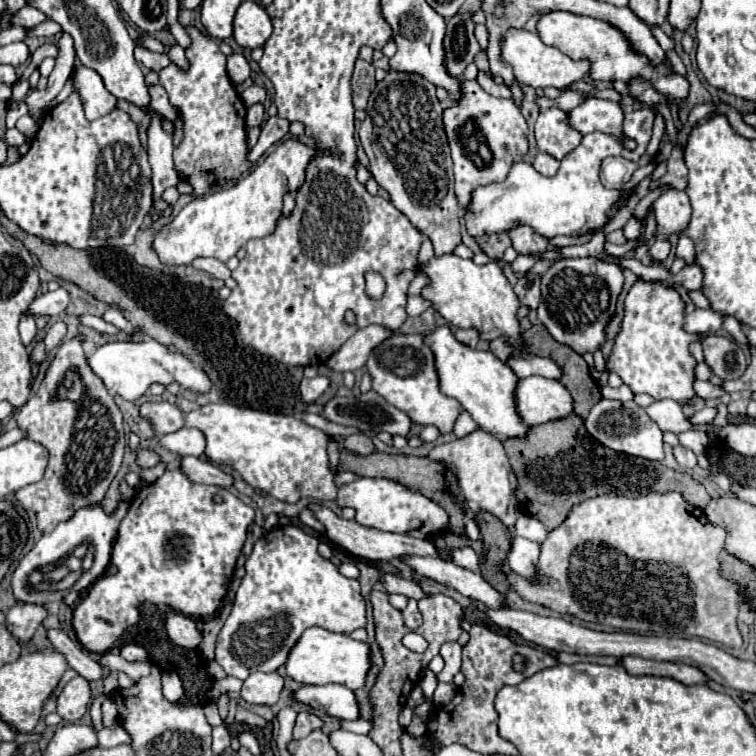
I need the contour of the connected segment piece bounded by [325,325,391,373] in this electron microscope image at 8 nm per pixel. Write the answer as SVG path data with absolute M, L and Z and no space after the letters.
M369 325L359 329L355 335L351 335L327 361L325 365L333 371L345 373L361 369L367 361L367 355L371 349L375 349L381 341L385 341L391 335L391 331L383 329L381 325Z

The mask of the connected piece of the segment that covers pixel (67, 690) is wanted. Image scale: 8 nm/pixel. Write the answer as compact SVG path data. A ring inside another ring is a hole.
M73 677L57 697L57 715L69 723L83 717L91 703L91 689L85 677Z

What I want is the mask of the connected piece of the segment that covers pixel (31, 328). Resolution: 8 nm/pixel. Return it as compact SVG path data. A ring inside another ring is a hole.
M23 313L21 317L21 325L19 325L19 331L21 331L21 341L25 347L31 347L37 339L37 327L35 323L31 321L31 317L27 313Z

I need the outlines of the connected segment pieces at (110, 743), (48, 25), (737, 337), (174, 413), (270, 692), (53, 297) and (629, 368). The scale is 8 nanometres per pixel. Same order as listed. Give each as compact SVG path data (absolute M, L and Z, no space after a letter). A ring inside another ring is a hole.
M119 723L101 729L101 731L97 733L97 737L99 737L99 745L101 745L101 747L117 747L117 745L129 741L129 735L123 731L123 727L121 727Z
M47 19L43 25L37 25L37 27L27 29L27 31L29 31L29 37L55 37L55 35L59 35L63 29L61 29L59 23Z
M725 317L723 326L724 331L727 334L730 334L729 336L734 339L739 345L750 346L747 337L741 330L740 323L734 317Z
M149 401L143 403L139 409L139 415L143 419L147 419L157 435L165 435L165 433L173 433L177 429L183 427L183 413L179 407L175 407L173 403L167 401Z
M251 673L243 681L241 699L253 705L275 705L283 691L283 679L277 673Z
M59 287L59 289L53 291L53 293L49 291L49 293L45 293L45 295L39 295L39 297L29 305L27 313L29 313L33 319L37 319L37 317L53 317L53 315L63 313L65 307L67 307L67 303L69 303L69 293L67 293L63 287Z
M643 279L631 287L625 299L625 319L621 333L615 339L607 371L617 373L635 395L647 393L653 399L693 399L693 367L695 359L689 353L689 343L699 339L681 329L685 319L685 305L679 295L663 285L651 285Z

